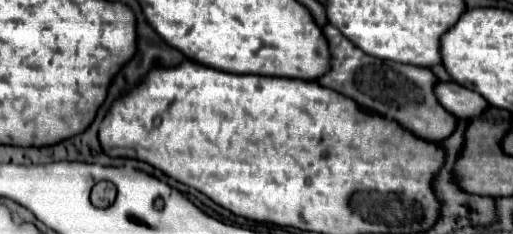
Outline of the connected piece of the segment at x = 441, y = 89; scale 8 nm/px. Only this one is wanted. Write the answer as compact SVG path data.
M442 80L436 82L434 94L436 94L440 106L446 108L456 118L474 118L488 104L480 94L476 94L468 88L462 88L454 82L442 82Z

